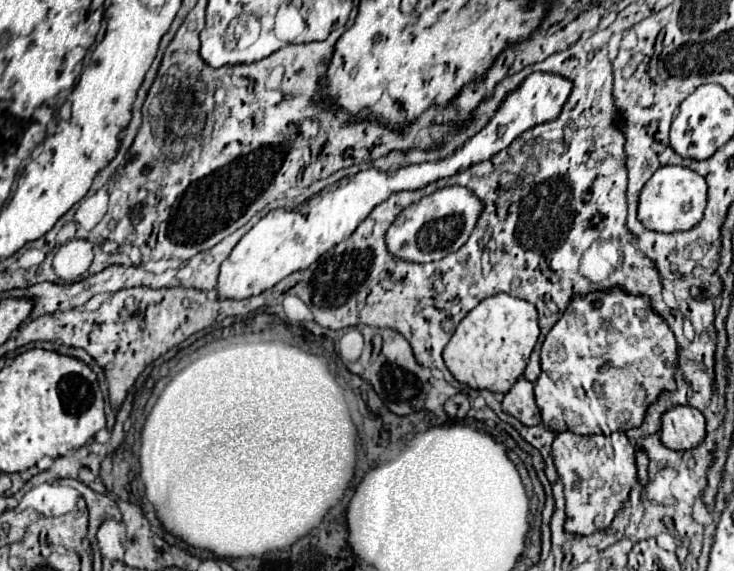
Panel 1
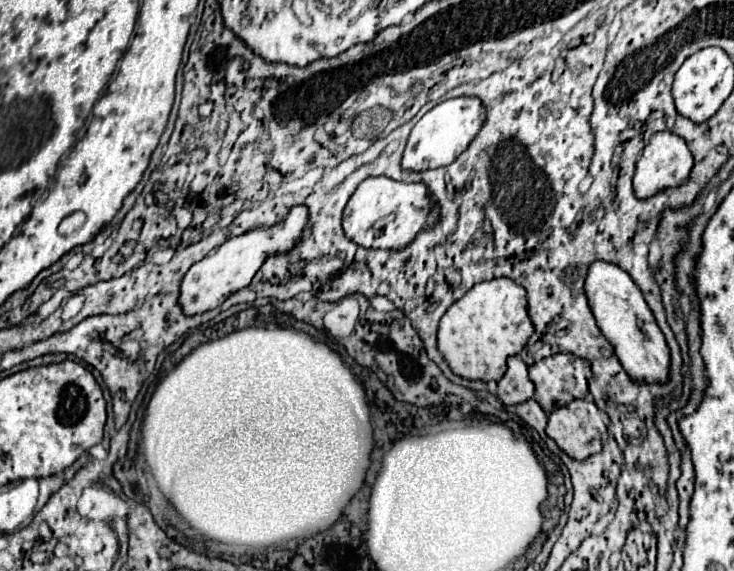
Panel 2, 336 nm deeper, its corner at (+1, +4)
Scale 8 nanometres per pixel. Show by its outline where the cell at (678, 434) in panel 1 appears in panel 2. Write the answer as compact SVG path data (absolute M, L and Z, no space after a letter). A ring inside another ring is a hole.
M594 262L588 270L584 290L598 328L614 346L630 380L638 384L666 384L670 380L670 348L634 280L614 264Z

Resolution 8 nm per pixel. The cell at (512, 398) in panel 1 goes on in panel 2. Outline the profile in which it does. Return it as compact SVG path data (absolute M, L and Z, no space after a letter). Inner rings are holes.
M520 356L508 358L508 370L502 380L498 380L498 398L506 406L528 402L534 394L534 384L528 378L528 366Z

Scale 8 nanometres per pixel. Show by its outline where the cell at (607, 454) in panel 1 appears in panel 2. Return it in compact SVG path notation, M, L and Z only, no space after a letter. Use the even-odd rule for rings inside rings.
M574 400L568 406L562 406L558 410L554 410L548 416L548 426L546 426L546 434L558 444L558 448L562 452L566 452L570 458L574 460L586 460L594 454L598 454L602 450L602 438L608 430L610 418L606 412L602 412L594 402L588 400Z

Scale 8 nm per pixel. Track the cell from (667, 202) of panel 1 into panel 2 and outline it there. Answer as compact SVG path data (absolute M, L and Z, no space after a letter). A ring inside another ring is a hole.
M664 130L654 134L654 138L648 142L648 146L642 152L642 158L636 164L636 174L634 174L634 194L640 200L648 200L658 192L664 192L668 188L676 188L684 184L690 178L694 166L694 158L682 138L676 134Z

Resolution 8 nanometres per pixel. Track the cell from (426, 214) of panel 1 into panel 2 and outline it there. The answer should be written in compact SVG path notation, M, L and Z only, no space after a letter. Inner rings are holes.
M386 176L366 178L352 198L346 204L344 218L342 218L344 234L352 242L364 248L382 248L382 250L402 250L414 242L414 238L434 226L440 220L440 206L434 200L432 192L426 184L406 184L396 182Z

